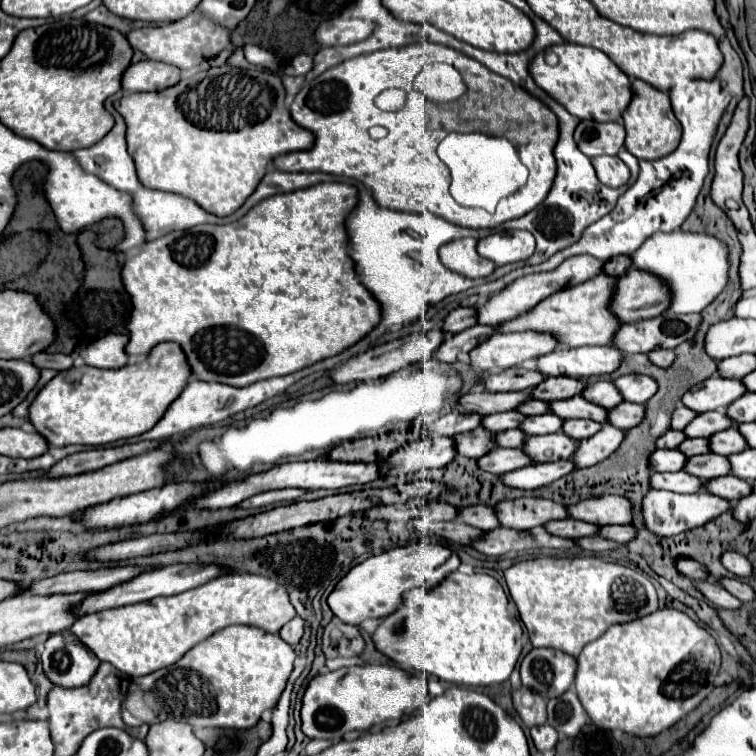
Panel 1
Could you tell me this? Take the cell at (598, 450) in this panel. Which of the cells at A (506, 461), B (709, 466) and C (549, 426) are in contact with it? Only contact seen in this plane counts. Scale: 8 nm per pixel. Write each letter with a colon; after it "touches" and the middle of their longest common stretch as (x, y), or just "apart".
A: apart
B: apart
C: apart

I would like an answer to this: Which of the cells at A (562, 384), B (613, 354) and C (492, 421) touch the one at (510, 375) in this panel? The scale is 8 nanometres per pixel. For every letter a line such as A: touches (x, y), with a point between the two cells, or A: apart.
A: touches (537, 384)
B: touches (542, 372)
C: apart

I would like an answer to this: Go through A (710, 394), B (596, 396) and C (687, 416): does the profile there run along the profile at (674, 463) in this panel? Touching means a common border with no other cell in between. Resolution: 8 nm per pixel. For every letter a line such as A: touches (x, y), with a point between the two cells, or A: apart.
A: apart
B: apart
C: apart

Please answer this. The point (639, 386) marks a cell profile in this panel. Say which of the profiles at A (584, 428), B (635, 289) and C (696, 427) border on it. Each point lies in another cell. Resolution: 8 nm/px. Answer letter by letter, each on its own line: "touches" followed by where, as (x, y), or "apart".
A: apart
B: apart
C: apart

